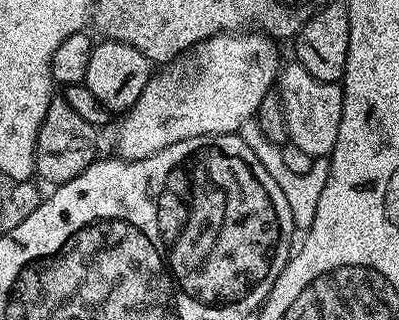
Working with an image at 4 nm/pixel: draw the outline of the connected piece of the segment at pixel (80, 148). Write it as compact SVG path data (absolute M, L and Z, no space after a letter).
M61 95L52 96L45 119L37 131L35 144L35 172L40 182L48 181L48 186L64 185L69 179L77 179L97 160L99 137L96 126L90 125Z

